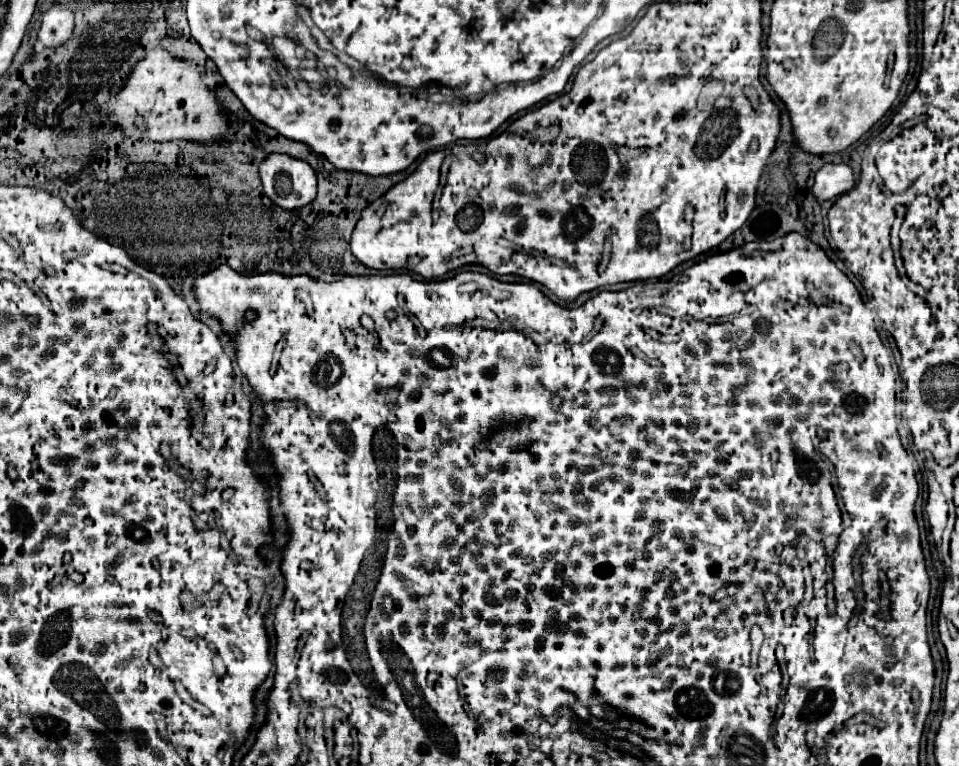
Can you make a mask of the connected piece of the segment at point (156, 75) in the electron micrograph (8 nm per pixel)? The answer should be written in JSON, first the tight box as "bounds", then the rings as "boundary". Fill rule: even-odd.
{"bounds":[111,48,227,142],"boundary":[[[155,48],[139,64],[133,66],[119,98],[111,110],[113,120],[119,118],[119,128],[125,134],[135,134],[139,128],[145,140],[189,140],[213,142],[227,138],[227,120],[221,116],[221,106],[213,98],[209,86],[197,76],[193,68],[173,58],[169,52]]]}

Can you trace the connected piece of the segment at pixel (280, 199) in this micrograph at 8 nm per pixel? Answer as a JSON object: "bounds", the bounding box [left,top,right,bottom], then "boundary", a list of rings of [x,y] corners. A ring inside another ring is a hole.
{"bounds":[259,154,317,210],"boundary":[[[269,154],[259,164],[259,176],[265,194],[285,210],[297,210],[317,194],[315,170],[289,154]]]}

